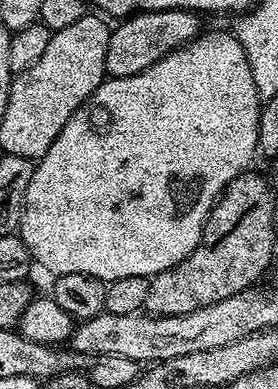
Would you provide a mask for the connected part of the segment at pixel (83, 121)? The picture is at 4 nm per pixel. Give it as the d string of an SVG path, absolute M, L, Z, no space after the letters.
M200 32L199 36L188 41L187 44L181 46L177 51L173 51L169 55L165 55L157 63L153 63L153 67L149 67L145 71L141 71L137 75L129 75L128 77L107 77L95 89L95 96L92 100L87 101L84 105L72 108L70 110L71 118L63 125L63 130L56 135L55 138L50 138L47 150L43 152L42 157L34 162L35 170L33 171L33 179L29 179L29 191L25 191L25 203L23 204L23 214L19 220L17 236L23 242L24 247L31 252L32 262L36 266L39 265L43 269L48 269L51 275L60 273L80 273L81 275L93 275L98 281L104 283L108 281L116 281L117 279L125 279L129 275L141 275L142 277L153 278L161 271L165 271L169 267L173 267L177 263L184 261L192 251L198 247L199 240L203 234L203 228L207 222L207 216L211 213L211 208L214 207L216 201L219 200L224 191L227 190L227 185L233 183L233 179L237 179L241 174L248 172L252 168L251 160L257 157L259 147L259 115L261 112L261 98L255 80L253 79L253 71L249 71L249 59L245 59L245 51L241 47L241 43L235 38L234 32L227 33L207 33Z

